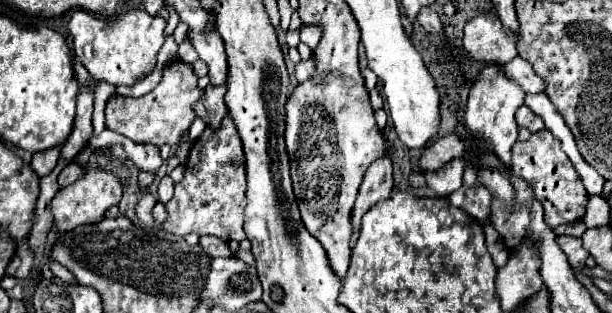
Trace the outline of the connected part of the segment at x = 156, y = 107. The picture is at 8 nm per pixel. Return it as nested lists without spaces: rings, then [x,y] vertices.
[[[182,60],[168,64],[164,70],[164,76],[162,76],[162,82],[150,94],[146,94],[142,98],[112,96],[108,100],[106,128],[114,130],[134,142],[154,144],[154,146],[170,144],[172,148],[176,148],[182,142],[184,134],[188,132],[188,128],[196,116],[192,106],[202,96],[202,90],[198,90],[196,82],[198,82],[198,76],[192,72],[190,64],[186,64]]]

